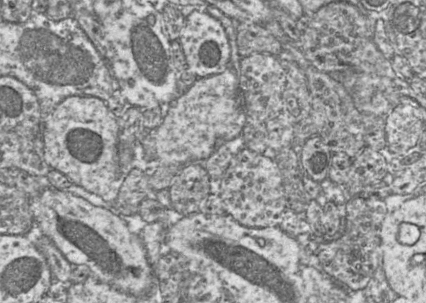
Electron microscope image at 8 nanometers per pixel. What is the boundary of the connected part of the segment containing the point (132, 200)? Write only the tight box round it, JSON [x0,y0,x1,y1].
[107,168,156,215]

